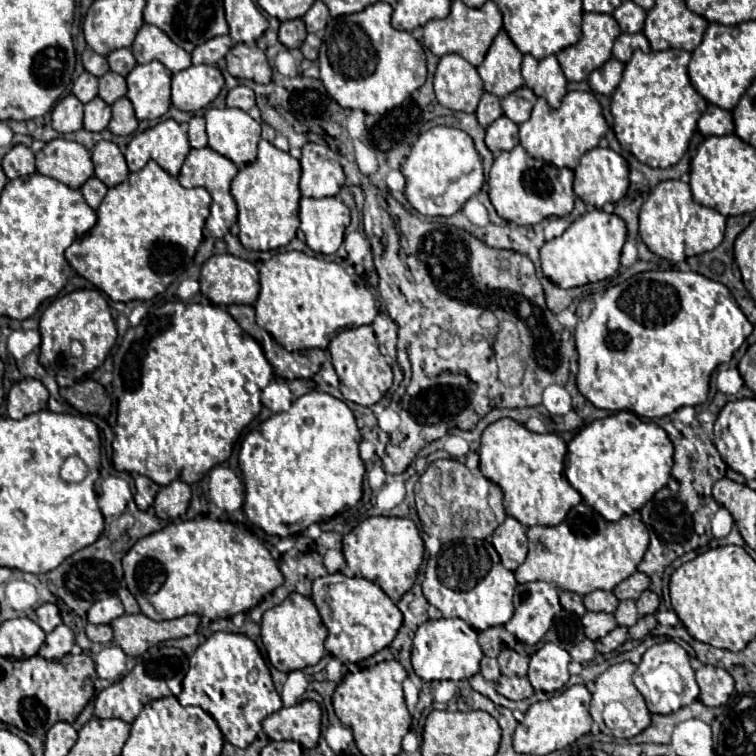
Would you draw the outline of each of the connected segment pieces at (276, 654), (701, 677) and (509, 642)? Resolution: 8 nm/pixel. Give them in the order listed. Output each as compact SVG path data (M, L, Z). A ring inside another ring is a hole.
M292 592L282 604L266 610L262 616L262 642L268 660L276 670L292 672L320 662L320 658L324 656L324 638L326 626L322 626L318 608L310 598L298 592Z
M702 666L696 670L696 682L700 686L700 702L706 706L722 706L734 690L734 678L718 666Z
M494 626L484 632L478 632L478 642L486 656L498 656L498 652L502 648L514 648L516 638L512 634L508 634L508 630L504 626Z

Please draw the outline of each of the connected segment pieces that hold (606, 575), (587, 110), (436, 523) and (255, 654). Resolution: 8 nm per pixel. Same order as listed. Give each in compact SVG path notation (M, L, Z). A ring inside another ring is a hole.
M584 502L574 506L558 526L530 526L526 536L528 556L514 572L516 580L520 584L544 580L580 596L596 588L612 590L632 576L648 548L648 530L642 520L624 516L618 522L608 522Z
M568 92L562 100L562 106L554 110L544 98L532 108L530 120L520 124L520 144L524 150L538 160L550 162L558 168L574 170L580 162L580 156L598 146L598 140L606 134L608 124L602 116L600 102L590 92Z
M458 460L432 462L416 482L414 494L422 530L428 536L436 536L440 542L450 542L464 536L488 538L506 518L500 486L480 472L468 470Z
M216 632L196 648L177 699L183 706L200 706L206 710L220 726L224 738L236 748L252 744L262 730L262 720L282 708L282 698L274 688L258 646L248 636L230 632Z

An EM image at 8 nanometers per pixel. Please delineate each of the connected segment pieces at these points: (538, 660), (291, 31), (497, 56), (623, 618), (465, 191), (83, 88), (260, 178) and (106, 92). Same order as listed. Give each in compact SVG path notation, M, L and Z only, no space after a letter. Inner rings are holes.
M546 642L538 652L530 656L528 680L534 686L534 690L540 692L560 690L570 678L568 662L570 654L561 643Z
M300 18L298 20L288 20L288 22L280 24L278 40L286 48L300 48L304 38L306 38L306 28L304 28L304 22Z
M500 30L484 58L478 66L478 74L484 82L484 90L496 94L498 98L508 96L512 90L524 86L524 78L520 74L522 52L514 46L504 30Z
M620 600L616 612L614 612L614 618L620 626L634 626L636 620L638 620L638 614L636 614L636 604L634 600Z
M434 126L414 142L402 164L402 174L406 178L406 200L424 216L456 214L484 184L482 162L472 138L466 132L448 126Z
M84 72L78 76L78 80L74 82L74 88L72 88L72 94L82 102L82 104L88 104L92 98L98 96L98 78Z
M266 140L258 144L258 156L252 164L244 166L232 180L232 196L238 204L240 242L248 250L276 250L284 248L300 226L298 202L300 202L300 162L288 152L278 150Z
M106 72L100 76L100 98L108 104L116 102L126 94L126 80L116 72Z

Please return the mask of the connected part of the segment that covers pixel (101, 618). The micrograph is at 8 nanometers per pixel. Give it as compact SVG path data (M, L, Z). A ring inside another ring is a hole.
M110 596L106 600L100 600L90 606L88 610L88 622L92 624L110 624L114 618L124 614L124 606L118 596Z

